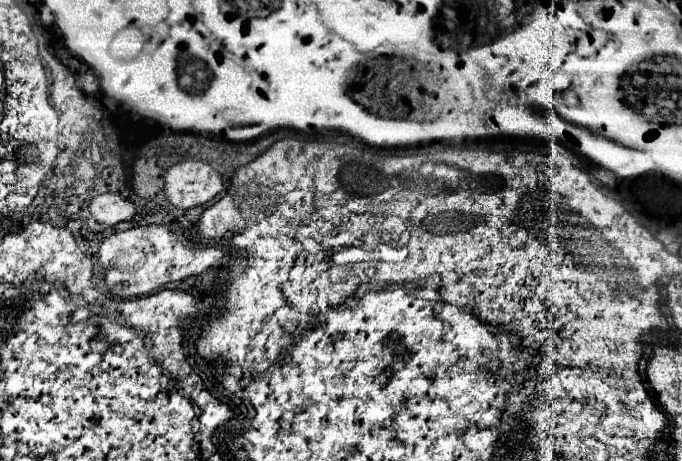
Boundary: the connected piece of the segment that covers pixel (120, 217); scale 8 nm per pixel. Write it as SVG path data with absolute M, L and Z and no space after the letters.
M104 193L90 201L90 213L98 223L112 227L116 223L132 219L136 213L136 207L130 199L118 193Z

